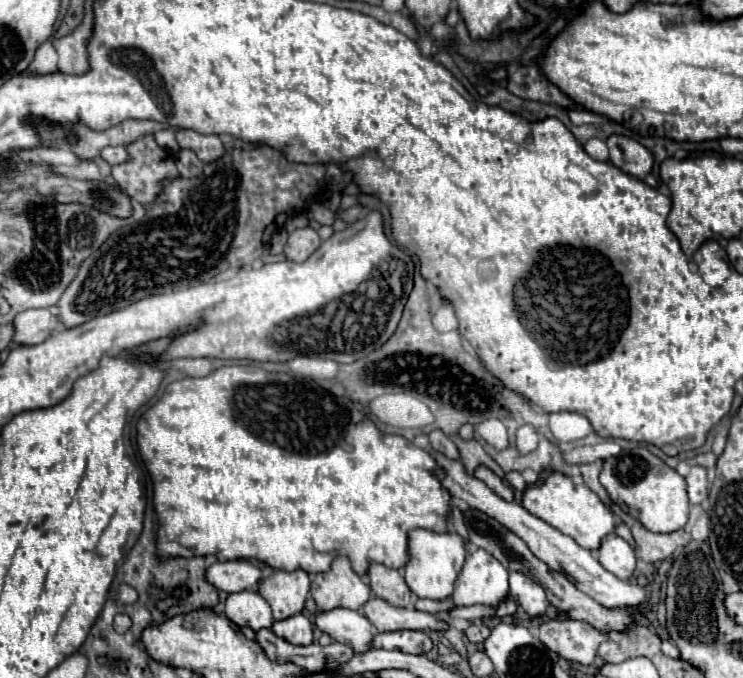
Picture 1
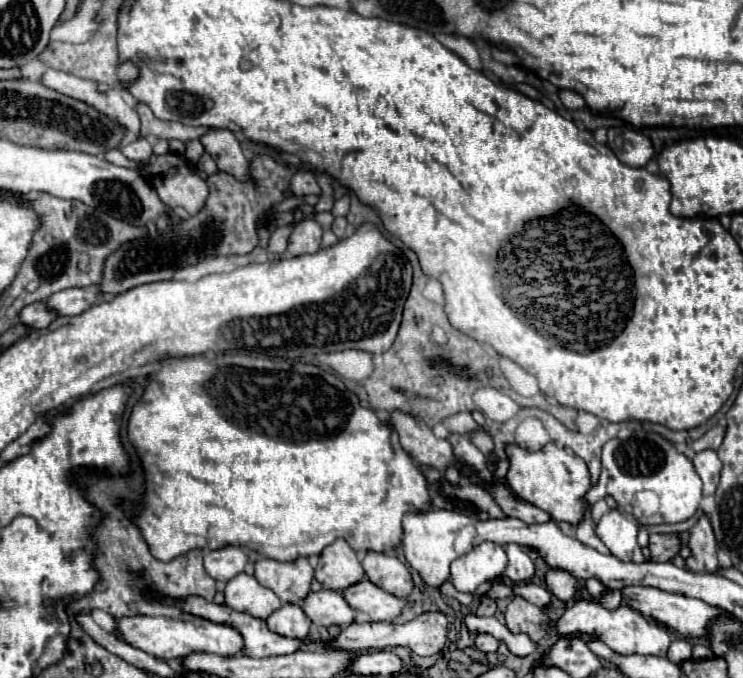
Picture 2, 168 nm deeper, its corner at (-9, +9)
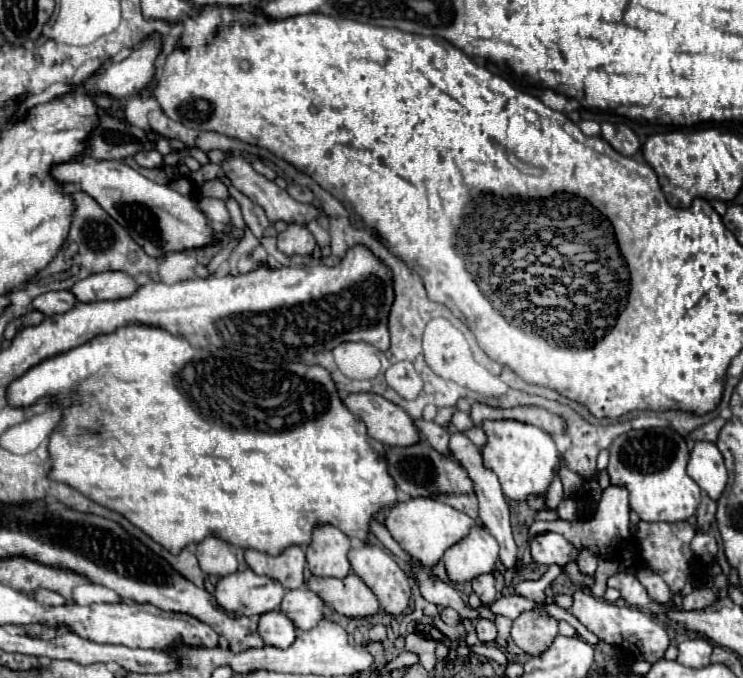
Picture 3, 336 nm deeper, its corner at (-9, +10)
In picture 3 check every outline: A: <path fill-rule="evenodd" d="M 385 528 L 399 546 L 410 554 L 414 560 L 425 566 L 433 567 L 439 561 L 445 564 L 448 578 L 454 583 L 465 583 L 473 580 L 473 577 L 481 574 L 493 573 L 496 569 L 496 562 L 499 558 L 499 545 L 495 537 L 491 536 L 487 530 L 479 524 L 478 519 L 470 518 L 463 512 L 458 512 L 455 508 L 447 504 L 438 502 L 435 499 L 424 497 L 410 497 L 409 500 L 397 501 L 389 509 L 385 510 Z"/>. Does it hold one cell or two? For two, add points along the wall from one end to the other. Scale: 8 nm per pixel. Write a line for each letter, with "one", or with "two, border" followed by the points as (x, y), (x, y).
A: two, border (478, 524), (474, 524), (464, 536), (453, 543), (442, 554), (442, 560)

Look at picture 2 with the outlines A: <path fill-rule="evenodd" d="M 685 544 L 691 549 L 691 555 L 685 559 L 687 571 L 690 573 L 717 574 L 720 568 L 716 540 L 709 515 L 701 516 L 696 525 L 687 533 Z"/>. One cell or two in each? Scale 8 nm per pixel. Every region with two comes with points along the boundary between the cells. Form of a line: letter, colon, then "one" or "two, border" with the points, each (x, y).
A: one

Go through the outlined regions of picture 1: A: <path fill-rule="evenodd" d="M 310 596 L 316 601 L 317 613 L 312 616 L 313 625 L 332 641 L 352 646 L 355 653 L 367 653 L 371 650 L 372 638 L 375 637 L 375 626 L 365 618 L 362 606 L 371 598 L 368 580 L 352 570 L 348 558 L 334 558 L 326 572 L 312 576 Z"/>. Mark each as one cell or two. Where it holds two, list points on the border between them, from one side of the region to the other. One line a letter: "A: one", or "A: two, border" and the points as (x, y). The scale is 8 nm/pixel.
A: two, border (360, 610), (339, 606), (318, 611)

